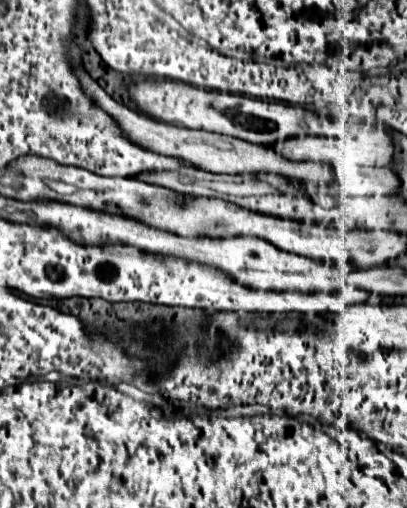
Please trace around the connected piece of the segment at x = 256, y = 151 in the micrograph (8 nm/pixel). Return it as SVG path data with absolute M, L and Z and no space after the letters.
M75 70L79 84L83 86L83 92L101 108L105 110L121 128L123 136L127 136L127 140L131 140L133 144L163 154L163 156L175 156L183 162L189 162L193 166L199 166L201 170L207 172L223 172L223 174L243 174L243 172L277 172L289 178L297 178L297 180L305 180L305 182L333 182L335 180L335 172L323 164L315 164L315 162L291 162L285 160L283 156L275 154L271 148L267 146L255 146L251 142L241 142L239 138L231 138L231 136L219 136L219 134L211 134L211 132L203 132L203 130L189 130L183 126L175 126L175 124L165 124L159 120L153 120L145 114L139 114L131 108L127 108L125 104L115 102L85 70Z

